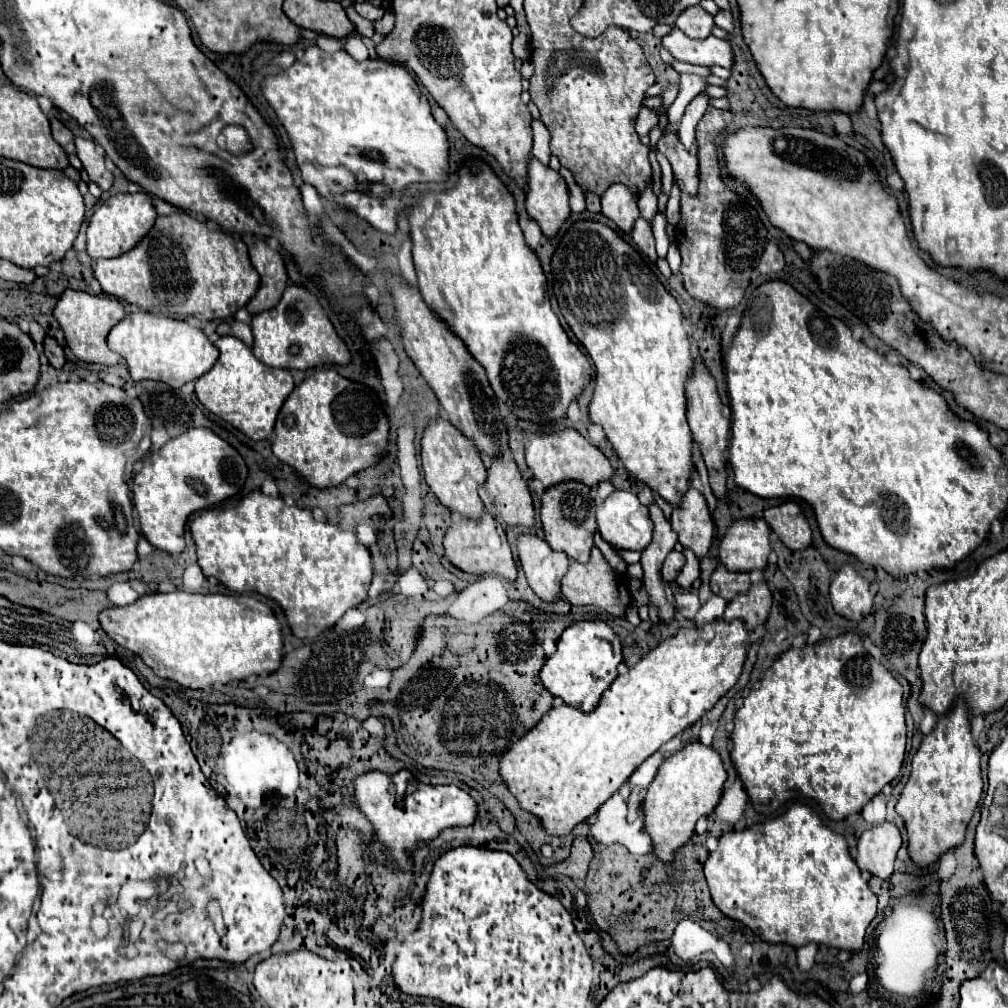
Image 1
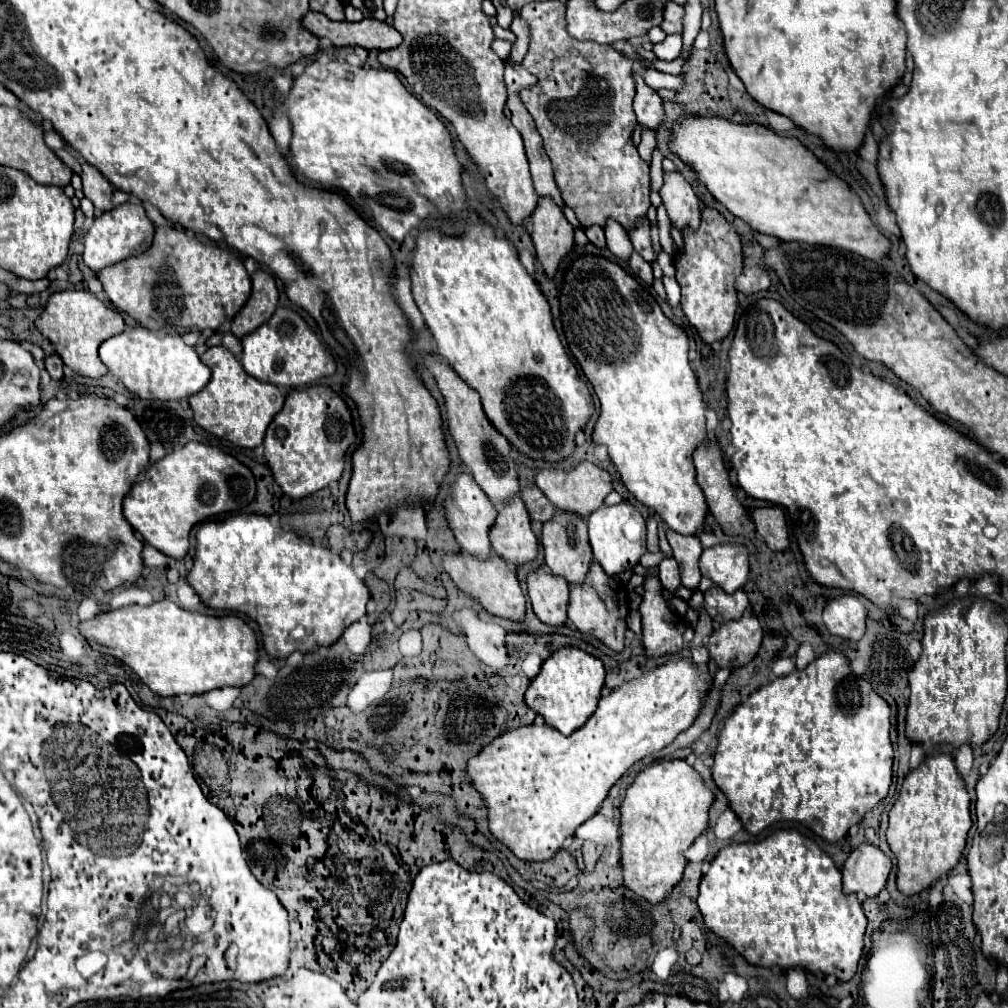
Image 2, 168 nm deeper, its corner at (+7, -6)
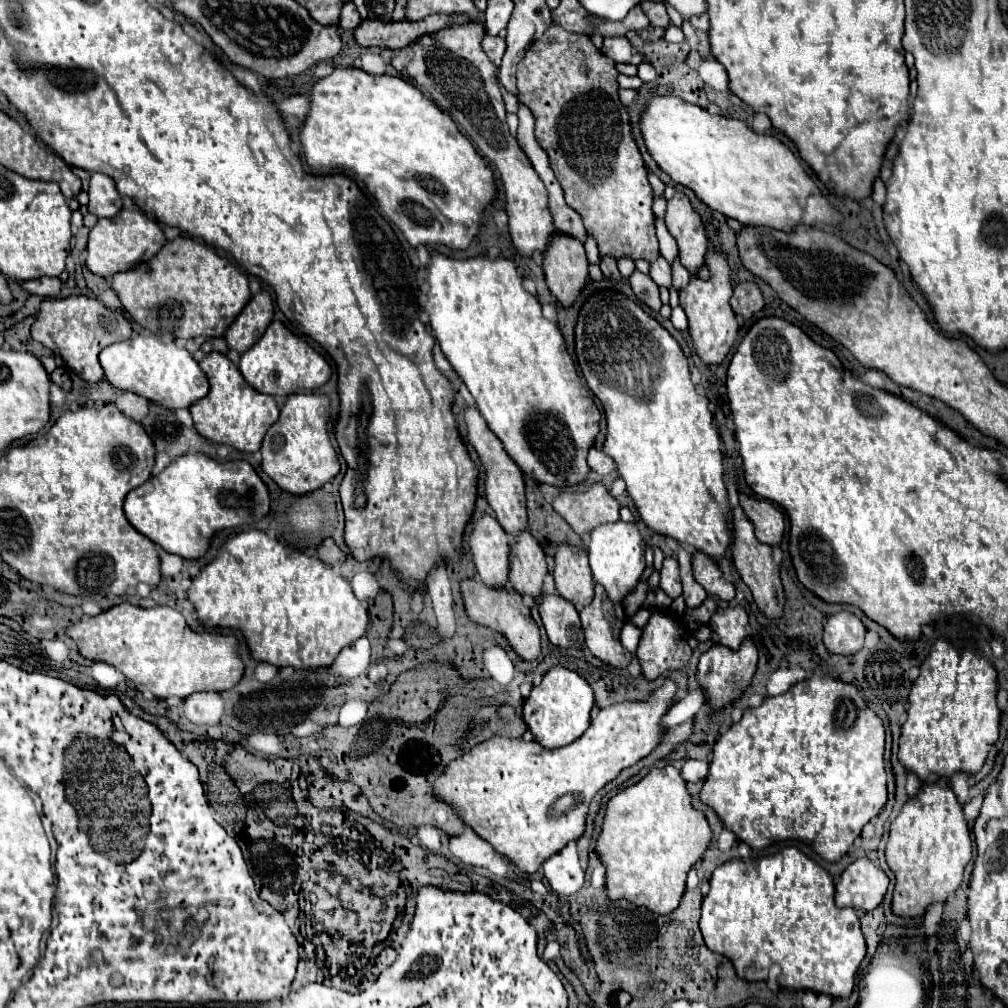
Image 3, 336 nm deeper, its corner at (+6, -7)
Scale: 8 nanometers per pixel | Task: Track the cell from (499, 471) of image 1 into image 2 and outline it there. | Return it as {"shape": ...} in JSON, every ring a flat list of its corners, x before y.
{"shape":[[519,495,499,507,497,521,489,535,493,553,513,567,527,565,537,557,539,541,531,531,531,521]]}

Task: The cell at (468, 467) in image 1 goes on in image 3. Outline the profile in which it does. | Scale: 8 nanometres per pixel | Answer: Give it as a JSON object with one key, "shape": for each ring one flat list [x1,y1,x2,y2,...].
{"shape":[[482,514,474,522,474,528,468,538,470,554,476,564,476,570,484,584,506,586,508,584,508,546,510,536,490,514]]}

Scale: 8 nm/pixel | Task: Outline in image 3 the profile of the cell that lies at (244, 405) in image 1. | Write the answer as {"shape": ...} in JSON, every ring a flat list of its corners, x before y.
{"shape":[[210,352,200,362,200,368,208,376,210,392,202,400,198,400,190,406,198,434,202,434,204,438,208,438,212,442,234,446,242,452,258,452,264,434,280,416,274,396,260,394,256,388,252,388,240,376,240,370,236,368,236,364,230,362,220,352]]}

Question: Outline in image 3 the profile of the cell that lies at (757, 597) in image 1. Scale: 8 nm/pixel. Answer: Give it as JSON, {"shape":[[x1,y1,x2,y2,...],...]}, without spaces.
{"shape":[[746,638,742,642,742,646,738,648,738,652,734,652,722,644,714,644,708,652,704,652,700,656,700,664,698,664,698,684,704,688,706,700,712,704,712,708,722,708,722,706,728,706,734,700,738,700,742,696,742,692,748,688,748,684,756,672,756,664,758,664,758,650,756,650,756,644,752,642,752,638]]}

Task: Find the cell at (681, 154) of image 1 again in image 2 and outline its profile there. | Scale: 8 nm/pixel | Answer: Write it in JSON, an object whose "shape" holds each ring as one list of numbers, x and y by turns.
{"shape":[[675,171,665,175,665,183,659,191,663,205,667,209,667,215,671,219,671,225,677,227,679,231,683,229,697,229,701,221,701,209,699,209,699,199,693,193,691,185]]}

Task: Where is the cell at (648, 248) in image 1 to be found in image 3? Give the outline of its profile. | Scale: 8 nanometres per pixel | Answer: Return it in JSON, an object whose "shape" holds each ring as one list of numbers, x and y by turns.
{"shape":[[636,270,630,278,628,278,636,298,644,304,648,304,652,310,660,310,662,302,660,302,660,294,658,294,658,286,656,282,650,278,650,274,642,274,640,270]]}

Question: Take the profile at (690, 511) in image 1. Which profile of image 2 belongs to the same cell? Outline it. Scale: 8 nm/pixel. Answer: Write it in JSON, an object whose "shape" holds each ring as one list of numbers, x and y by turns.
{"shape":[[667,531,669,545,673,549,673,557,679,563,681,571,681,585,695,591,701,581,701,571,699,571,699,557,701,557,701,543,699,537,685,537,675,531]]}

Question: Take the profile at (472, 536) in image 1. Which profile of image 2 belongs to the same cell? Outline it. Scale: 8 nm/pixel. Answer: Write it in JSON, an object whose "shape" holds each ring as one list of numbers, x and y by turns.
{"shape":[[461,551,457,555,445,555,443,567,451,575,455,585,463,593,467,593,469,597,477,599,487,613,497,615,497,617,505,617,511,621,523,621,525,619,525,595,519,587,515,569,509,567,501,557,491,555,489,559,475,559,467,551]]}

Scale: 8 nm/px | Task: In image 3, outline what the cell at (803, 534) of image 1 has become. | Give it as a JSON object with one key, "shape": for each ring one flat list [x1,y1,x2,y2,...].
{"shape":[[740,494,740,506,756,528,756,538,768,546,780,546,784,538,784,514,766,500]]}

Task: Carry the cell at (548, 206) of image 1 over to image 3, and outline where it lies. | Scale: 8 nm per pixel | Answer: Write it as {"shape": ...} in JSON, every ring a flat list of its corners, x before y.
{"shape":[[554,232,542,256,542,268,554,300,568,308,588,278,588,260,582,242]]}

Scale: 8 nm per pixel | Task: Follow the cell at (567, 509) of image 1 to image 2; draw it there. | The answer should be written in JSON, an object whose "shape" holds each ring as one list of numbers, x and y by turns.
{"shape":[[559,513,553,521,543,523,543,537,541,537,543,549,545,549,545,565,551,569,553,575,563,577,567,583,583,583,585,575,589,571,589,563,593,559,591,545,587,541,587,521,573,513]]}

